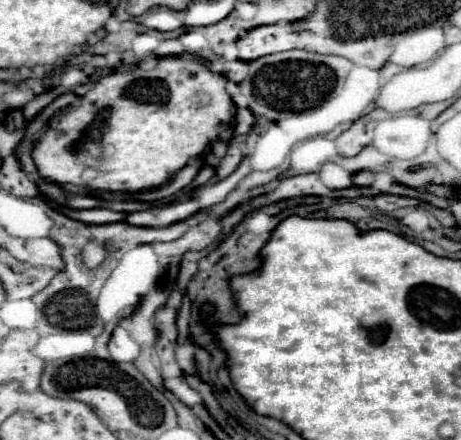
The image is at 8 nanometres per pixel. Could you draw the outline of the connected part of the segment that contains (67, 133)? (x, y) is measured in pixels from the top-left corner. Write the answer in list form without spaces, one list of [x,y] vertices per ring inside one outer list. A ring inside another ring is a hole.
[[[160,58],[160,62],[156,64],[156,68],[152,70],[142,70],[142,68],[134,68],[134,70],[126,70],[126,72],[114,72],[114,74],[108,74],[104,78],[100,78],[100,82],[88,92],[84,94],[82,98],[78,98],[76,104],[68,106],[68,110],[58,118],[58,124],[56,128],[52,128],[50,132],[46,132],[36,144],[34,144],[34,150],[32,150],[32,158],[34,158],[34,164],[38,168],[38,174],[48,180],[48,182],[54,182],[58,186],[88,186],[92,190],[110,190],[110,192],[140,192],[140,190],[152,190],[152,188],[158,188],[162,186],[164,182],[168,182],[178,170],[182,170],[186,166],[186,162],[190,158],[198,158],[206,148],[208,144],[212,144],[222,126],[226,122],[230,122],[234,118],[234,102],[232,98],[228,96],[226,92],[226,78],[222,74],[214,74],[210,72],[204,64],[198,64],[194,60],[188,60],[188,58]]]

